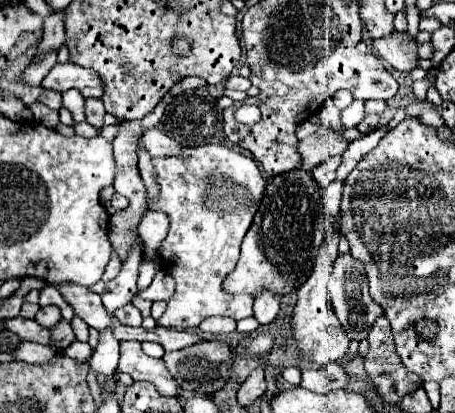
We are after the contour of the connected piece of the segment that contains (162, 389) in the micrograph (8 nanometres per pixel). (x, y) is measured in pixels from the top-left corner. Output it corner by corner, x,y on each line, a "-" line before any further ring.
121,342
119,372
129,374
133,380
151,382
161,396
177,396
179,385
165,368
161,358
151,358
141,350
141,342

